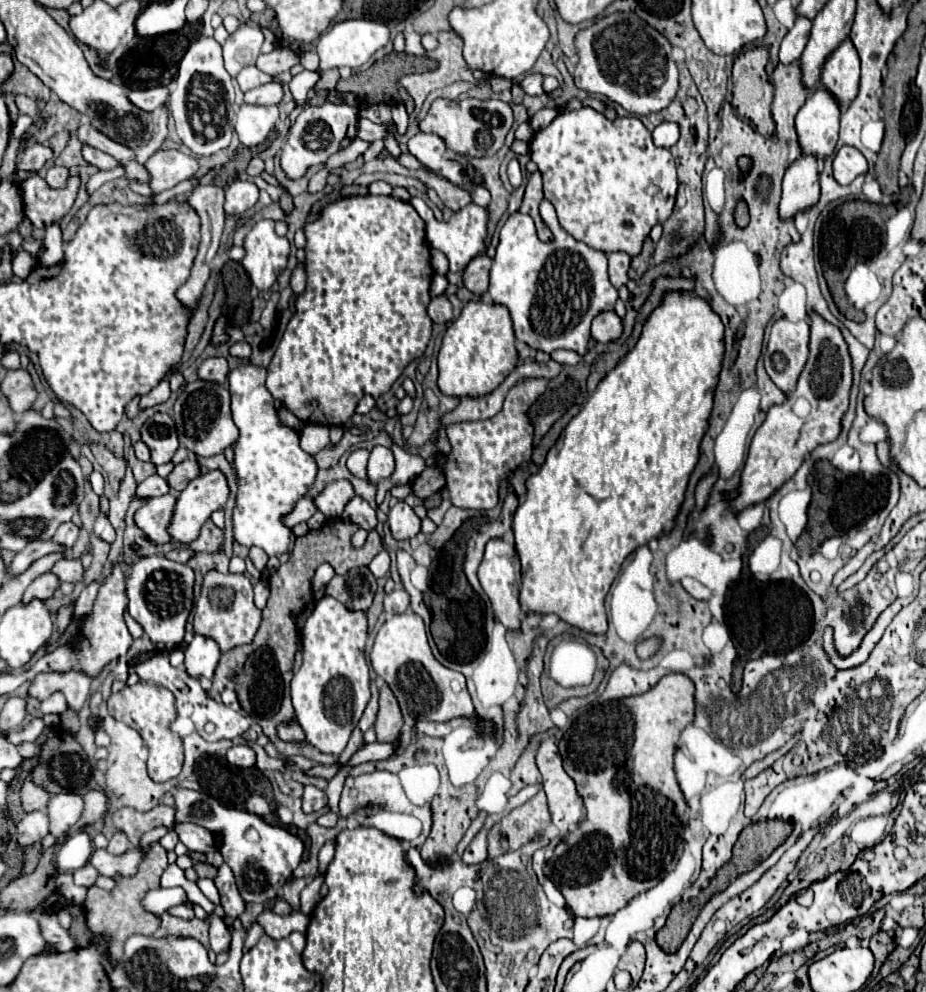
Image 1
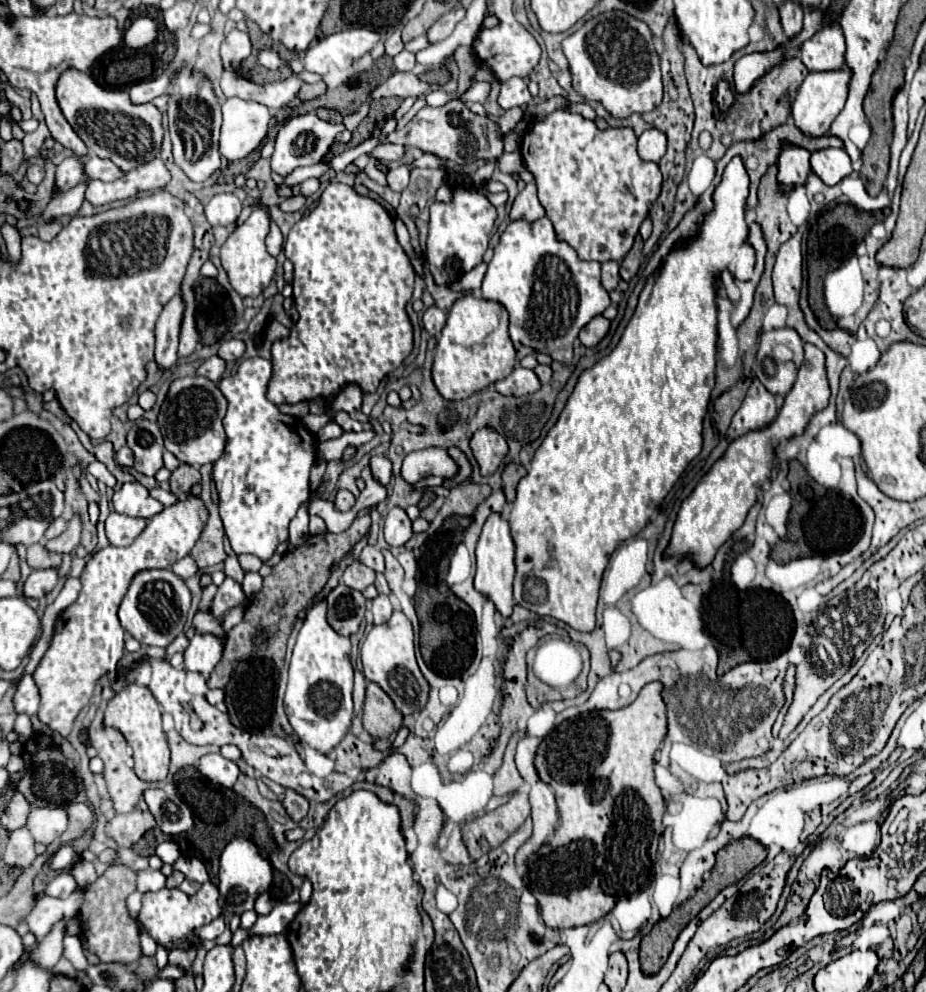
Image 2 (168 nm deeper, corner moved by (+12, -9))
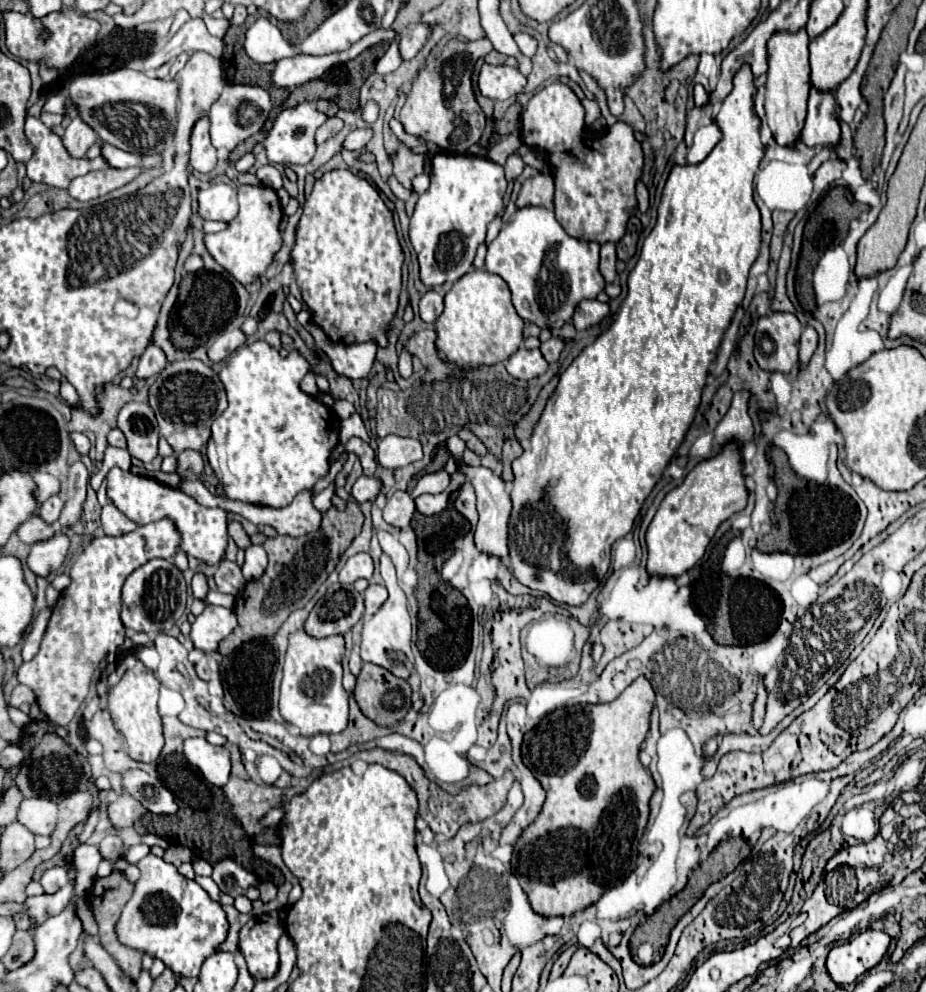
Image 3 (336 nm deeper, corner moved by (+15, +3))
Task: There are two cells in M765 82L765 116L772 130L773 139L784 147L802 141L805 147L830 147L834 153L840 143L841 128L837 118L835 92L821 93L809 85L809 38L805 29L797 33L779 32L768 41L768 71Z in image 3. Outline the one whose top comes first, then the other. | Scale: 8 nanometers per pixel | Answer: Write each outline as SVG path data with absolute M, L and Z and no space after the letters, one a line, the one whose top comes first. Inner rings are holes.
M805 29L797 33L779 32L772 34L768 41L768 71L765 82L765 116L772 130L773 139L784 147L795 145L805 125L807 101L810 92L809 85L809 38Z
M811 88L805 125L800 136L805 147L830 147L831 152L834 153L841 137L838 121L835 92L821 93Z

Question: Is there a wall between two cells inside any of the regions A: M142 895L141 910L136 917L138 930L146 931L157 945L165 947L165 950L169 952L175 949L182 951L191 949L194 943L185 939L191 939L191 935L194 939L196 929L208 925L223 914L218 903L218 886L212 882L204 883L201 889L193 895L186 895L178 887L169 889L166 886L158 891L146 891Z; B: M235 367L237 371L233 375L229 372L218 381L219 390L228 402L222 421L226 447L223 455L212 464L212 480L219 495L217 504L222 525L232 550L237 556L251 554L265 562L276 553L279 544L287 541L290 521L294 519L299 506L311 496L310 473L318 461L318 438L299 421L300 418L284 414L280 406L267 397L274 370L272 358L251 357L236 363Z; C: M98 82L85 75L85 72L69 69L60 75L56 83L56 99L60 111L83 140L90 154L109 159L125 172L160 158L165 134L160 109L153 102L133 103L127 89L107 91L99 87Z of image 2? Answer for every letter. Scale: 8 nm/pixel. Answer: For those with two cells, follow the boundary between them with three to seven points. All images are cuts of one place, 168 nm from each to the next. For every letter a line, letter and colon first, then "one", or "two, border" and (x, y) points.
A: one
B: one
C: one

